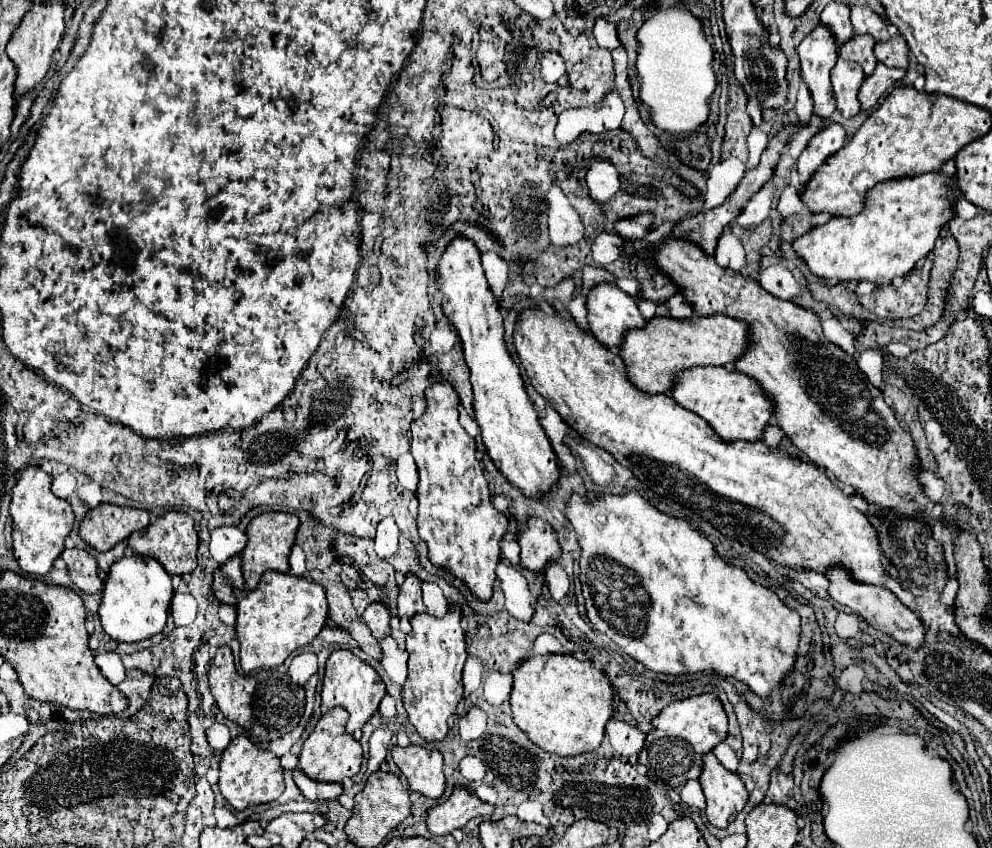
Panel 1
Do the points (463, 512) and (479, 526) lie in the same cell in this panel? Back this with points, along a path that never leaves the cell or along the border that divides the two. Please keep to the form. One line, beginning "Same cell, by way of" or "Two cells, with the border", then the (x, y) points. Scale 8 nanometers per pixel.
Same cell, by way of (468, 522)

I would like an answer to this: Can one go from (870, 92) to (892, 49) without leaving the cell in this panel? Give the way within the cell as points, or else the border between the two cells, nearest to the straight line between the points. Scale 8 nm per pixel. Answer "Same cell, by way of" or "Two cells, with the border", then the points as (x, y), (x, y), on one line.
Two cells, with the border (878, 62), (882, 62), (883, 64), (886, 64), (890, 67), (908, 69)

